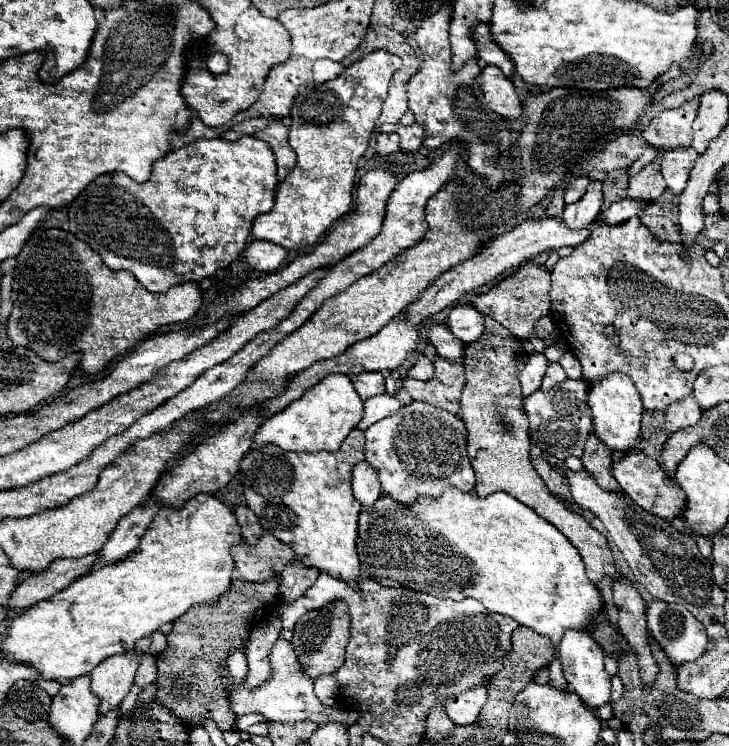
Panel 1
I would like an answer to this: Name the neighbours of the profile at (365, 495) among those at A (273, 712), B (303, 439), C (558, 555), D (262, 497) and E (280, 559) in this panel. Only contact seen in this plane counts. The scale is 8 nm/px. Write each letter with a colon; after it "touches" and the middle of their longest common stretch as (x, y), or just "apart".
A: apart
B: apart
C: touches (372, 505)
D: touches (351, 485)
E: apart

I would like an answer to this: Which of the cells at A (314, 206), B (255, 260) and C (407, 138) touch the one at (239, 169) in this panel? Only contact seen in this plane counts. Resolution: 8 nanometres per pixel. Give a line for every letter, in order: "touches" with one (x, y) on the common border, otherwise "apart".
A: touches (266, 211)
B: touches (245, 247)
C: apart

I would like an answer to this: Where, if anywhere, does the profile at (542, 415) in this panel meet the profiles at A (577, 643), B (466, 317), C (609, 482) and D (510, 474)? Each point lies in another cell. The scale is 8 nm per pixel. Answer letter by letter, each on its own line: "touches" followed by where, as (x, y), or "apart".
A: apart
B: apart
C: touches (584, 443)
D: touches (528, 422)

